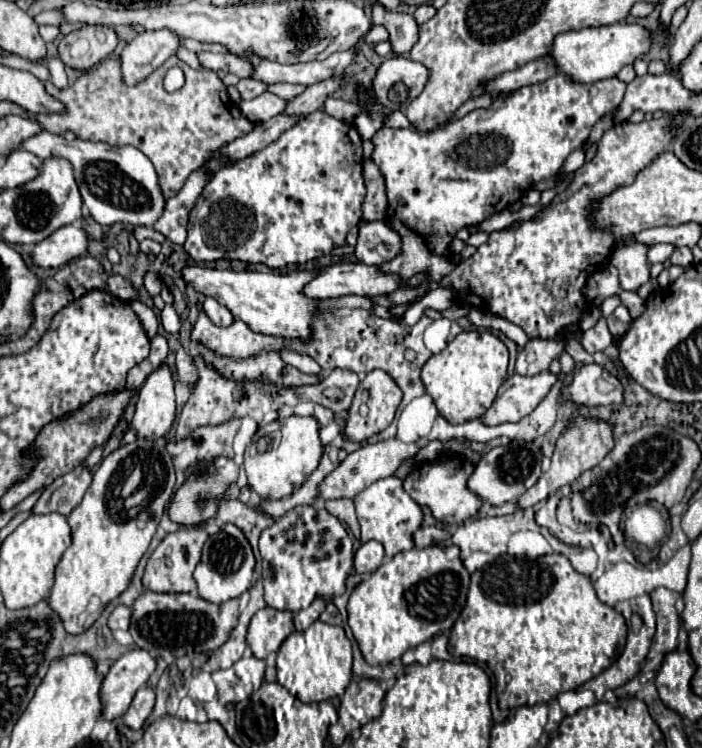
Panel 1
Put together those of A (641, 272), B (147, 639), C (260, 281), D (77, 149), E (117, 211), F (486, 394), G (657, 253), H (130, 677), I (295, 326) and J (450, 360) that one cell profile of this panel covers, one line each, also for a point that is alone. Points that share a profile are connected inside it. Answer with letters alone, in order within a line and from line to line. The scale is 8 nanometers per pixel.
A
B
C I
D E
F J
G
H

